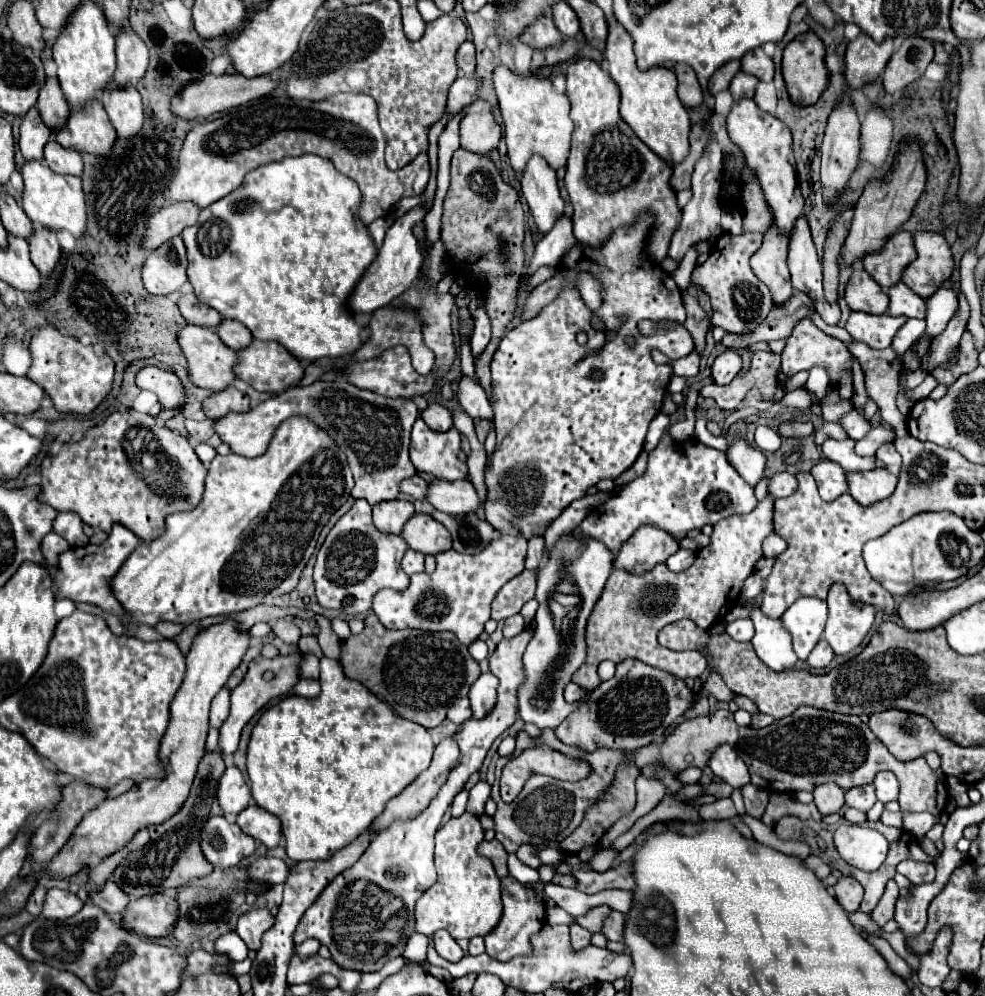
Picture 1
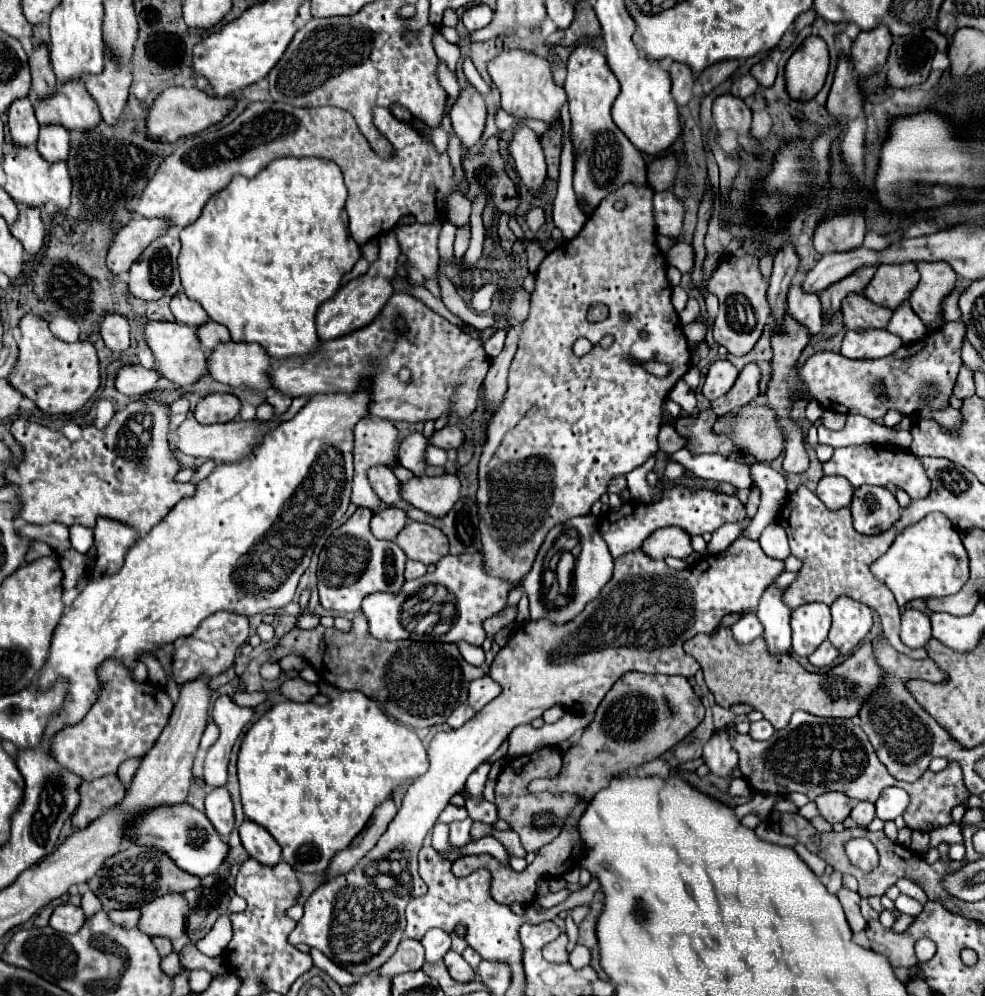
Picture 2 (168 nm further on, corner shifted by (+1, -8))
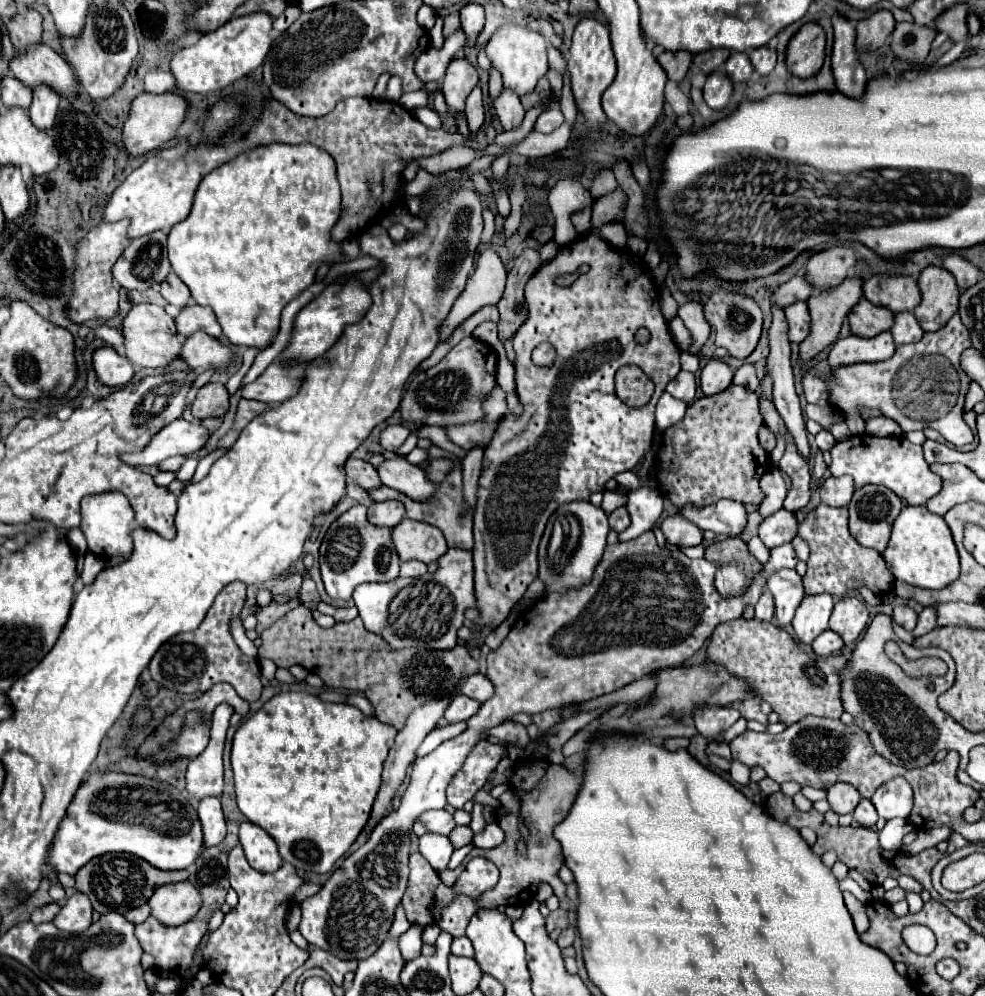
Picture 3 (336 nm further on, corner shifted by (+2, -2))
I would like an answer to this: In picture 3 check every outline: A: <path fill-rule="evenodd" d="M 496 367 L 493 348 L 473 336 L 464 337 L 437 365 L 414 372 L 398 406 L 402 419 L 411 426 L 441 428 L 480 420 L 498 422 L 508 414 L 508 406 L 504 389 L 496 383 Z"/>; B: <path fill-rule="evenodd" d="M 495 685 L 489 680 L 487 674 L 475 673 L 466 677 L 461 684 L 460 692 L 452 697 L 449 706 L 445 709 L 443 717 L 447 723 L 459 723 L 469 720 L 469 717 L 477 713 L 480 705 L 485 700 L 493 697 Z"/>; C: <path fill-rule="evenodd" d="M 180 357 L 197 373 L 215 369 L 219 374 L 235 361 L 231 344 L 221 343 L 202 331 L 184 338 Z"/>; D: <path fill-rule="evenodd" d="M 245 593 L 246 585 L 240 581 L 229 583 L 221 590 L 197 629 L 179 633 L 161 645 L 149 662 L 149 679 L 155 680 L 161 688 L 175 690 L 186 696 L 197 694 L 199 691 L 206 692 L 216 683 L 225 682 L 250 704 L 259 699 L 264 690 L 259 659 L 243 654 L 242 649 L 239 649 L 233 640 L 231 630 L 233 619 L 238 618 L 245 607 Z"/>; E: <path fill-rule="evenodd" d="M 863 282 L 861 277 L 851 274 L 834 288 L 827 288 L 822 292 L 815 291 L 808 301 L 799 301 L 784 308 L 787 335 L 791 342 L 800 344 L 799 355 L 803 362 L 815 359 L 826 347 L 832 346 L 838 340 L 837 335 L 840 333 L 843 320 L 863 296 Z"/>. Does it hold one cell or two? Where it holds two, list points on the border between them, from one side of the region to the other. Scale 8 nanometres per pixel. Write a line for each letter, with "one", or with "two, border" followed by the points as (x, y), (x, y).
A: two, border (497, 386), (483, 399), (483, 420)
B: two, border (459, 693), (470, 696), (482, 703)
C: one
D: one
E: two, border (806, 301), (809, 314), (809, 331), (800, 343)

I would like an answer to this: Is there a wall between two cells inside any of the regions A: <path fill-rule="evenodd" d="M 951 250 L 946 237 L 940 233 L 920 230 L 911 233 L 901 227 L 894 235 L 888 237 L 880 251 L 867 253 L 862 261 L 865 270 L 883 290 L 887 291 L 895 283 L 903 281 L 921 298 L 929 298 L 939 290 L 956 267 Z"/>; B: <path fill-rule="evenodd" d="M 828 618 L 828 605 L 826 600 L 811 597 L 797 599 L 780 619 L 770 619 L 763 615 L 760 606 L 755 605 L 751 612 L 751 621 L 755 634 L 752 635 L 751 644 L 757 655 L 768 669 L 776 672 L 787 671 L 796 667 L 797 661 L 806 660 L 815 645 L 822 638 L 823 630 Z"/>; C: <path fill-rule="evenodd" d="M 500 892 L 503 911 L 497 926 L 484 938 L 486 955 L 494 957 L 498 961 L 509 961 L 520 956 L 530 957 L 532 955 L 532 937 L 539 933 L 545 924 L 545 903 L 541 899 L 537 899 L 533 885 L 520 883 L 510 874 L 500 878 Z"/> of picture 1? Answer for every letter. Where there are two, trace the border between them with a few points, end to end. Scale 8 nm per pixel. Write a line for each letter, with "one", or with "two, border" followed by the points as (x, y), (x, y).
A: two, border (913, 233), (915, 257), (902, 270), (900, 280)
B: two, border (780, 619), (779, 623), (791, 637), (791, 646), (799, 658)
C: one

